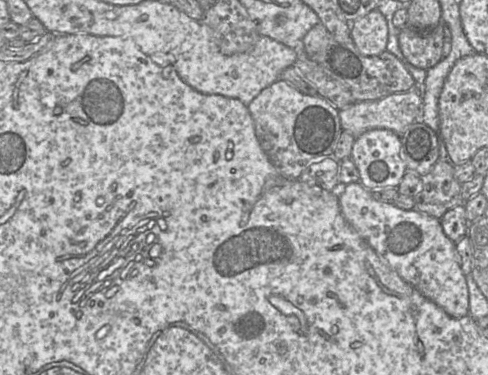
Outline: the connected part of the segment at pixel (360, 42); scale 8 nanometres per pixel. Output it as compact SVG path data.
M375 8L350 23L350 36L362 55L379 55L383 53L387 47L387 20L384 15Z

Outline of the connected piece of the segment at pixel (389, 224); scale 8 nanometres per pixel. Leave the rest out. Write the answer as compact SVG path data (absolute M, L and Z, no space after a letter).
M359 181L341 185L337 193L345 221L407 283L448 315L454 318L469 315L468 286L456 243L445 235L438 218L379 201Z

